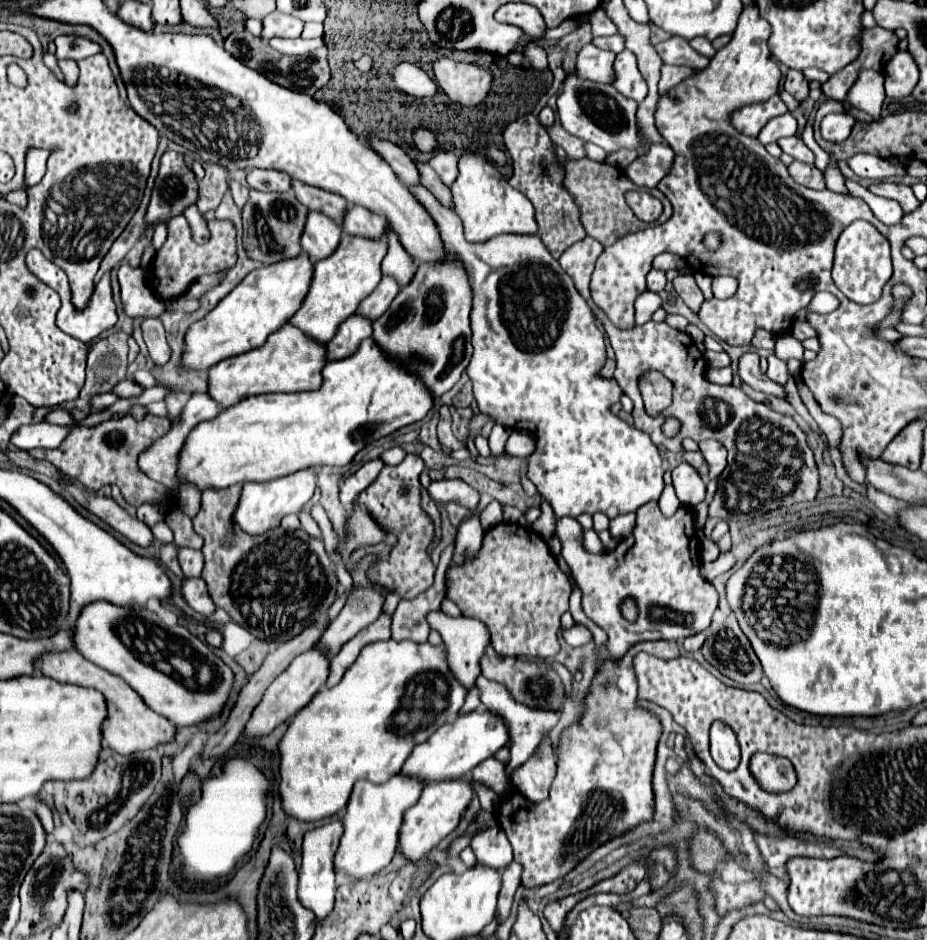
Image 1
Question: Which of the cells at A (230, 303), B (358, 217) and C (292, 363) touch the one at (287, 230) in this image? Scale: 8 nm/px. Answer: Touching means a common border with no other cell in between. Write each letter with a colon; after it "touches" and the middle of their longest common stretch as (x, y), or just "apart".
A: touches (281, 259)
B: apart
C: apart

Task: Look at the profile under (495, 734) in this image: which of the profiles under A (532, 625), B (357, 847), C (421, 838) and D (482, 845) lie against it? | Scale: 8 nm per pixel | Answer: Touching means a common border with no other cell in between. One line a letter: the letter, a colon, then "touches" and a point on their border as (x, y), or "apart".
A: apart
B: touches (415, 776)
C: touches (447, 779)
D: apart

